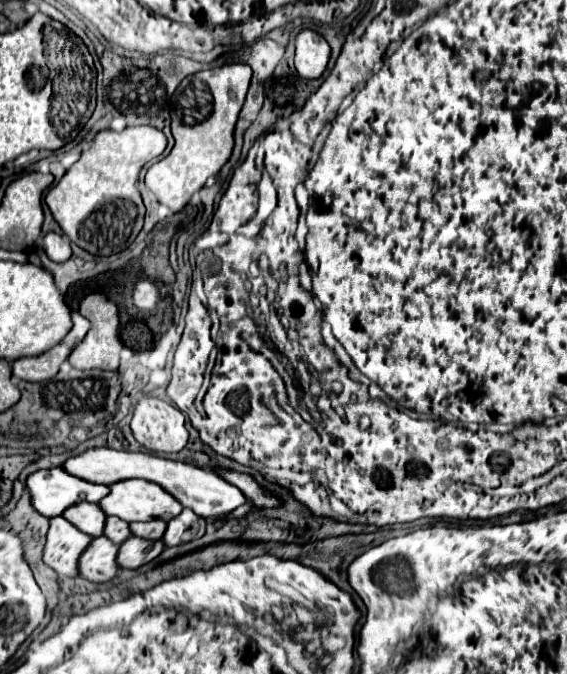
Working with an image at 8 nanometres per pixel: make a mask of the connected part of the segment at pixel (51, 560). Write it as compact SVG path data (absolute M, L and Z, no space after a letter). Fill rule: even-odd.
M54 517L50 519L44 561L60 577L78 577L78 559L92 541L94 537L88 537L64 517Z

